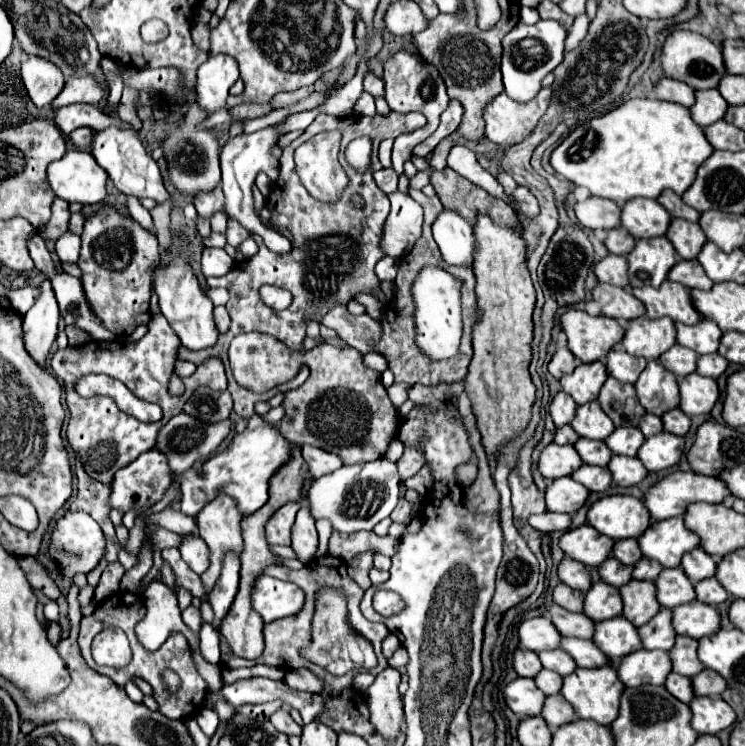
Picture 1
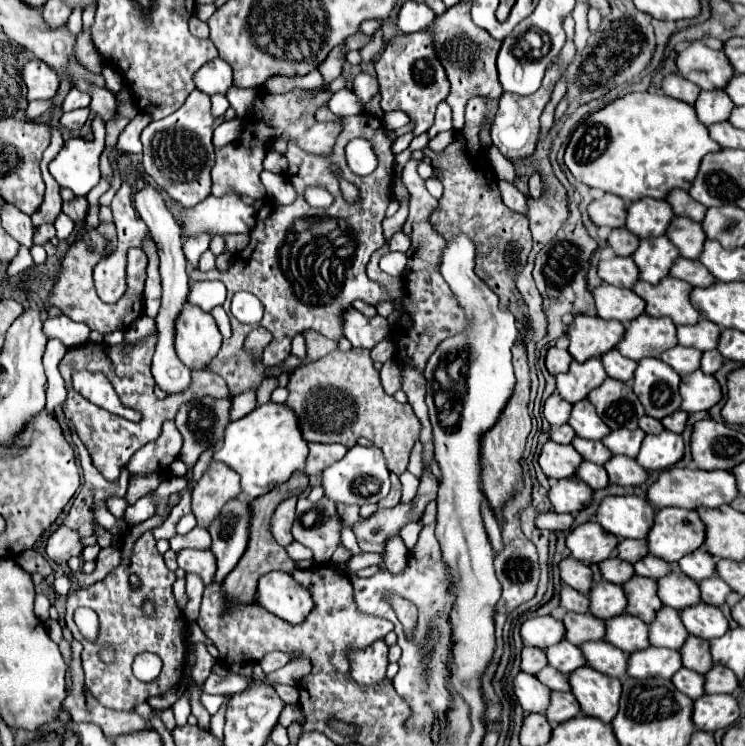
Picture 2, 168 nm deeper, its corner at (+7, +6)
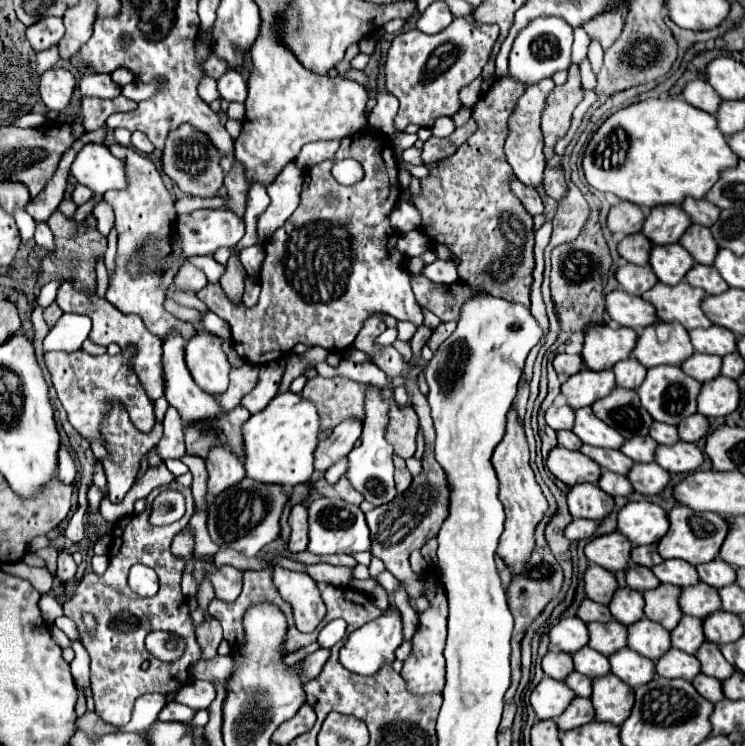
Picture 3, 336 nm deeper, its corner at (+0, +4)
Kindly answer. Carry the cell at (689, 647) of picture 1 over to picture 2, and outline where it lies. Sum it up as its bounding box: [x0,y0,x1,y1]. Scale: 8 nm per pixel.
[680,636,714,674]

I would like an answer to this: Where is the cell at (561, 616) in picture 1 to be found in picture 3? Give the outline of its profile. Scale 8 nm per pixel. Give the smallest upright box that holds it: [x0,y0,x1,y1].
[589,622,627,654]

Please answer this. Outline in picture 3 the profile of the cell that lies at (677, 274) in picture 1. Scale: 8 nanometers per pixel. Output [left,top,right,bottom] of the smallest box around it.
[685,264,729,294]

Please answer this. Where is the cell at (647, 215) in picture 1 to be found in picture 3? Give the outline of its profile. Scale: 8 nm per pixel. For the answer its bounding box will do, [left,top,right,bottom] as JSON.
[643,204,691,244]

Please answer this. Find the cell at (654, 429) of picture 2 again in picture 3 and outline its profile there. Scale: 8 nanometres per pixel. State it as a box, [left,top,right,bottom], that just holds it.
[649,422,679,444]

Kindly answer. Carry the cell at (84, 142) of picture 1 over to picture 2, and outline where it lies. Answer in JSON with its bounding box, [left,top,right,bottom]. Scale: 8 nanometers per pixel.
[60,108,88,132]

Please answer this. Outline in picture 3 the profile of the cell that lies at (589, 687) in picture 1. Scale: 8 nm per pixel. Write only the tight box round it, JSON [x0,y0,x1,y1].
[591,674,633,724]

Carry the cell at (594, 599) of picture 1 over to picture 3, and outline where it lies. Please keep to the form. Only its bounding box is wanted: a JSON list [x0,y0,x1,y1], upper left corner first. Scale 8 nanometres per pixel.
[609,588,643,626]

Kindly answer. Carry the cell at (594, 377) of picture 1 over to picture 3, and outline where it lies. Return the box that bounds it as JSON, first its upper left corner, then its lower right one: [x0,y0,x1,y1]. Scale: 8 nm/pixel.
[561,368,615,410]

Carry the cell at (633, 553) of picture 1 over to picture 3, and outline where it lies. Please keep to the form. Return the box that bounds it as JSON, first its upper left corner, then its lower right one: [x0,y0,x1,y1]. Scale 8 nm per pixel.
[631,544,663,568]

